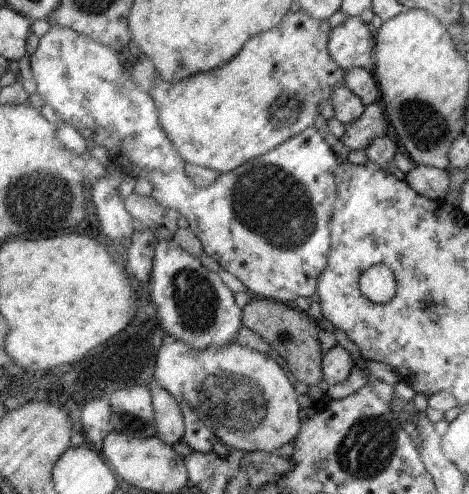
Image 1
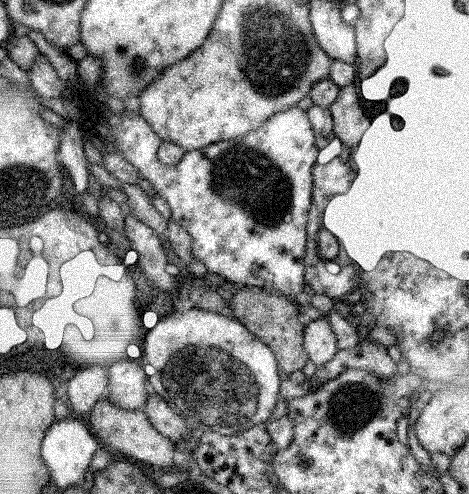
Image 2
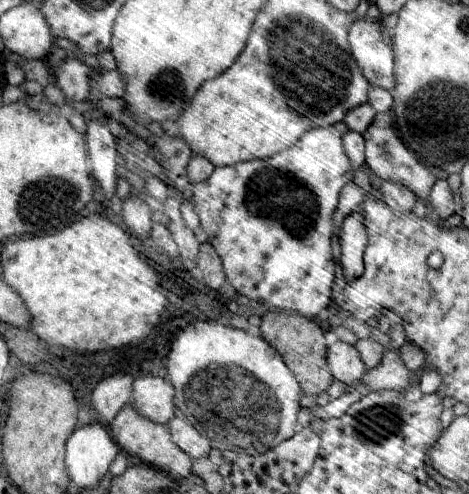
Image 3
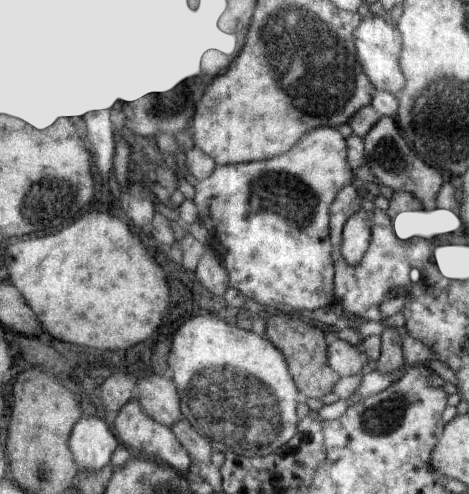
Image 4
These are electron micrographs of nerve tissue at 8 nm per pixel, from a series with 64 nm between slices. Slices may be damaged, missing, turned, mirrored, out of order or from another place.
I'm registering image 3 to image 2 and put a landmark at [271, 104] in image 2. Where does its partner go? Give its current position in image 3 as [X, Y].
[302, 124]

